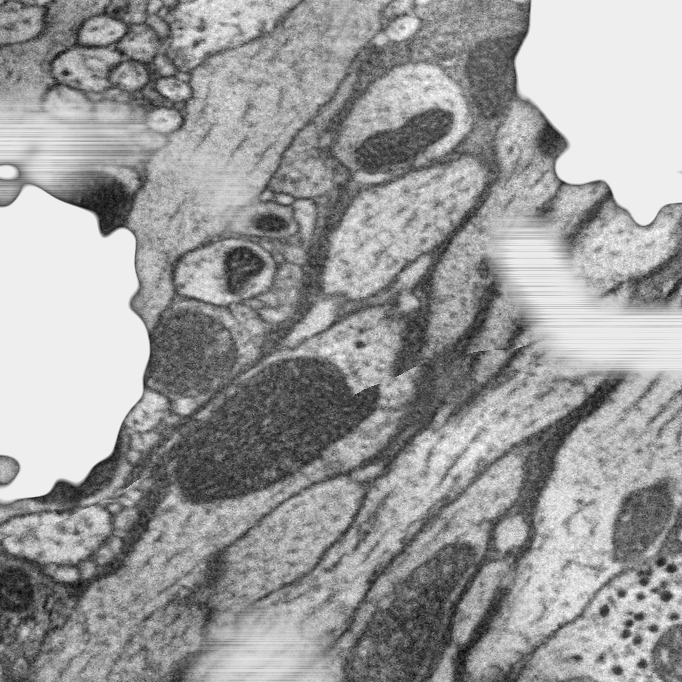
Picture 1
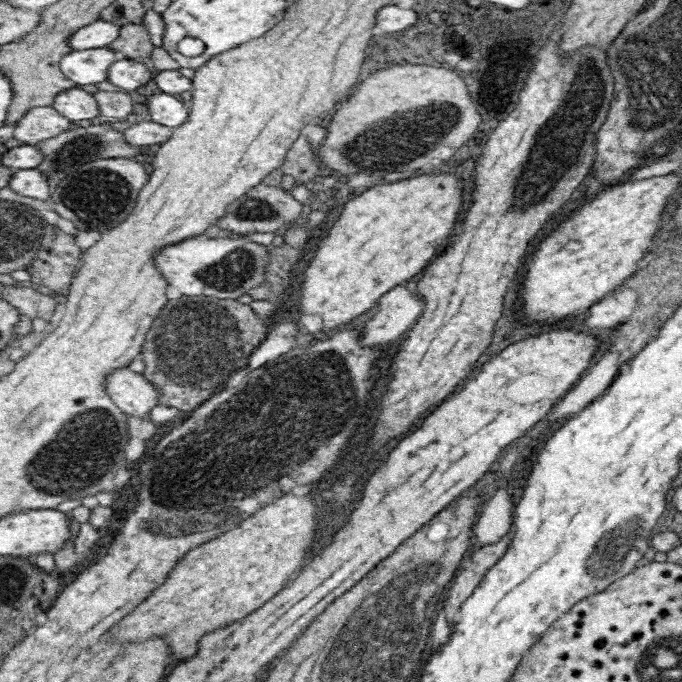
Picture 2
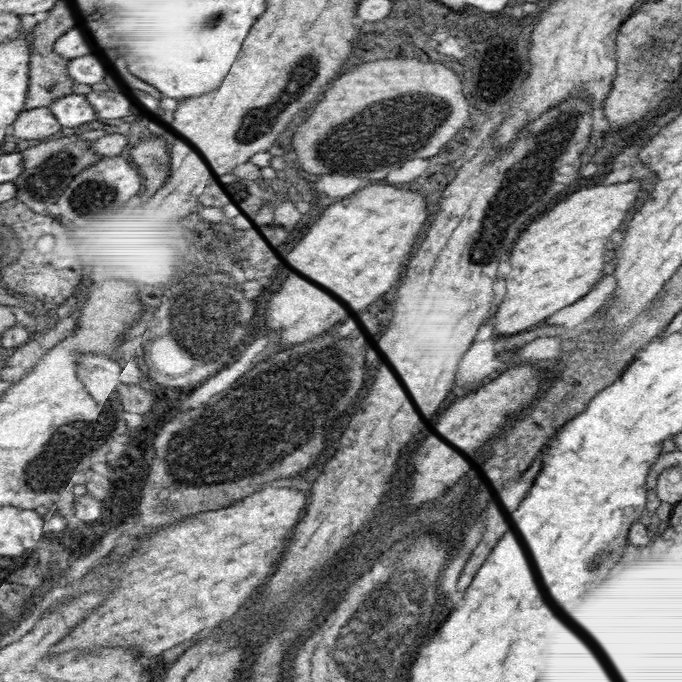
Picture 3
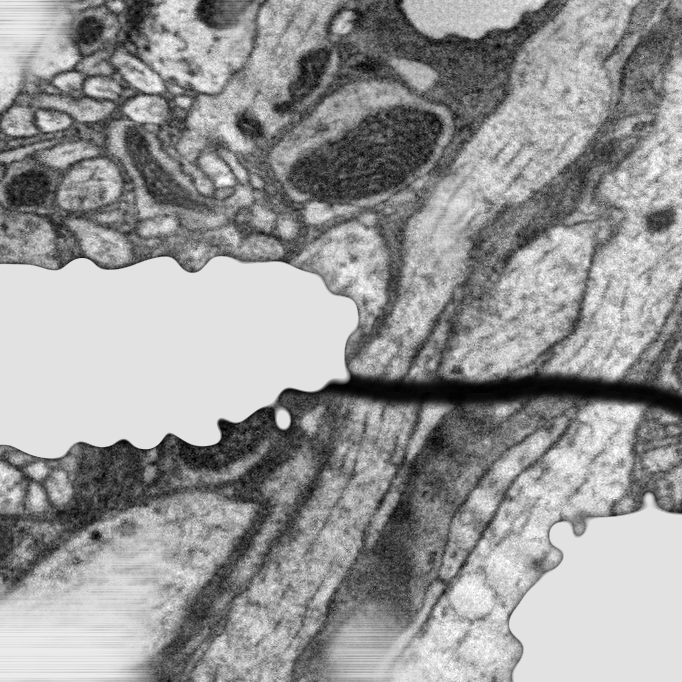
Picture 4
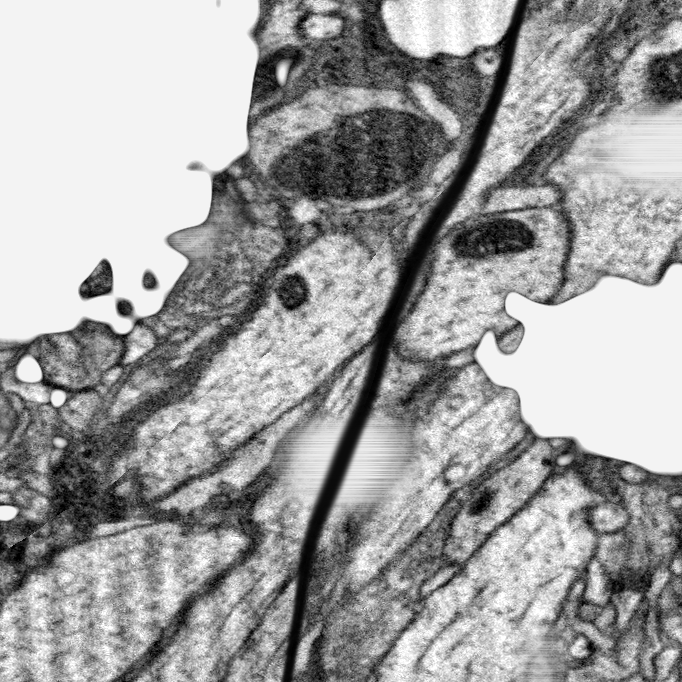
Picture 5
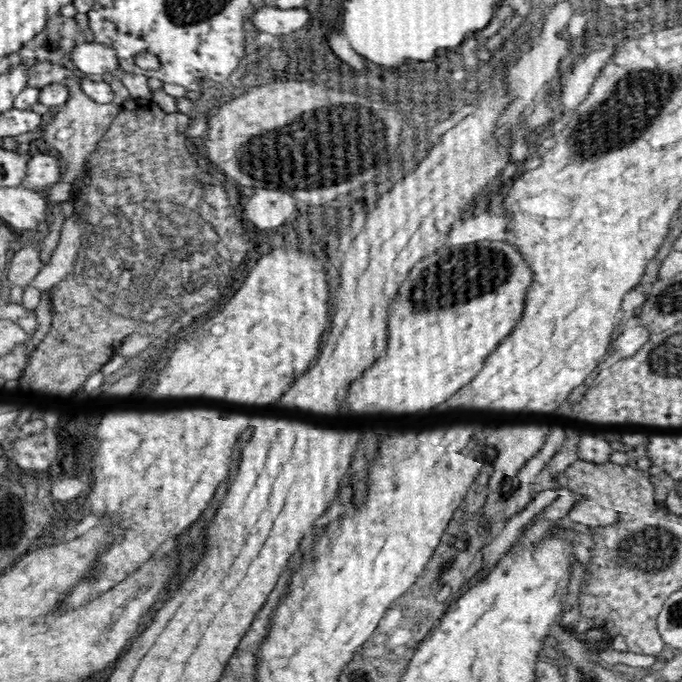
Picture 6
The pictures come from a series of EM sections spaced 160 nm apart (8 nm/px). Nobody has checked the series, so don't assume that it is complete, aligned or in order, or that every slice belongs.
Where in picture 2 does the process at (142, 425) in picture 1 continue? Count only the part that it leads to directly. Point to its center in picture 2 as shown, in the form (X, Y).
(137, 396)

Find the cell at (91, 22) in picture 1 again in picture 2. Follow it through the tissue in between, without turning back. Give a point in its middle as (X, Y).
(101, 34)

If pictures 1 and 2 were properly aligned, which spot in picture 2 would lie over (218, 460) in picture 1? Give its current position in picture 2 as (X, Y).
(205, 465)

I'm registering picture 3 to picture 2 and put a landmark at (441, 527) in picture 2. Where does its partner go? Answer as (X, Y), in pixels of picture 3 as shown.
(457, 506)

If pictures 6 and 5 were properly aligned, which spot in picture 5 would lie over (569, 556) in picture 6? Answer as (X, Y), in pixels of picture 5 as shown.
(554, 557)

